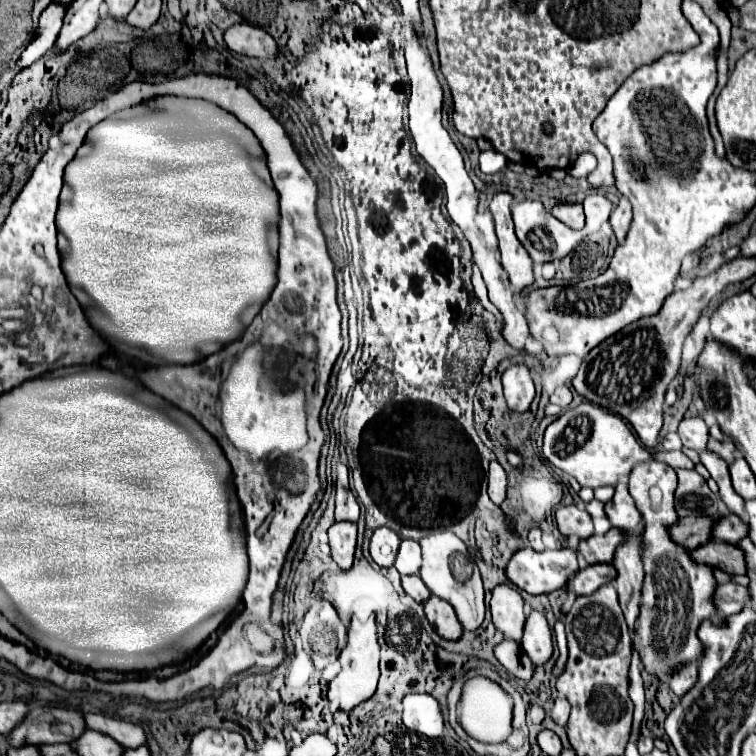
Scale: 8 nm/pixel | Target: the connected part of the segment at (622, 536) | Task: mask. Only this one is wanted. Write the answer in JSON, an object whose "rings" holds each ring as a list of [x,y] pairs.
{"rings":[[[612,527],[604,535],[592,535],[588,539],[582,539],[578,545],[578,553],[584,555],[588,565],[606,563],[614,559],[614,553],[622,545],[622,541],[626,541],[626,533],[622,529]]]}

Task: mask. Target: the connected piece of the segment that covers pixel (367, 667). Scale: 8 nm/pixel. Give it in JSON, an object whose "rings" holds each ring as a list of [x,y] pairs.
{"rings":[[[368,615],[366,619],[352,617],[350,629],[348,629],[348,643],[340,653],[342,669],[332,679],[328,689],[328,701],[344,711],[352,711],[360,701],[370,699],[376,691],[378,677],[380,677],[380,635],[376,629],[376,615]]]}

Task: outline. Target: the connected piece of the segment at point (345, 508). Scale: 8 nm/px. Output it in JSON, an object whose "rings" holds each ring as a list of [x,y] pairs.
{"rings":[[[346,465],[336,467],[336,521],[352,521],[356,523],[360,515],[358,501],[348,485],[348,469]]]}

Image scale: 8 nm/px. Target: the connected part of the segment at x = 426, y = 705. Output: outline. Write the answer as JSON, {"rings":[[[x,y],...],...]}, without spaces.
{"rings":[[[420,693],[420,695],[406,695],[404,697],[404,711],[402,723],[426,737],[440,737],[444,733],[444,721],[440,713],[440,705],[434,697]]]}

